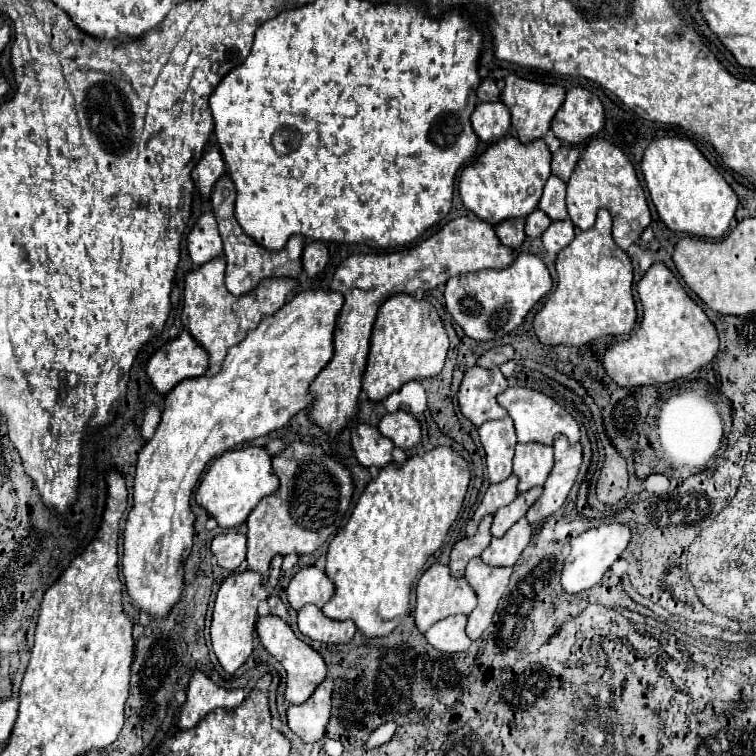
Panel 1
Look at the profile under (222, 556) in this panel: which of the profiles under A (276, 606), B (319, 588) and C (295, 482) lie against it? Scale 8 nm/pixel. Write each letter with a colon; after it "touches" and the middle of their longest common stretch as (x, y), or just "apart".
A: apart
B: apart
C: touches (246, 547)

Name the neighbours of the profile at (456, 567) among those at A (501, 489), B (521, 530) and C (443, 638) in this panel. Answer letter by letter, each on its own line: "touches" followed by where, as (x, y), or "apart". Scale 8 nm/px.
A: touches (477, 525)
B: touches (485, 547)
C: apart

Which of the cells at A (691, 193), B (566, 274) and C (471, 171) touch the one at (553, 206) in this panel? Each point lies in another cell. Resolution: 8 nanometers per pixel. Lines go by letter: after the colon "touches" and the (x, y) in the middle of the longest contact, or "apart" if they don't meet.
A: apart
B: apart
C: touches (541, 191)

